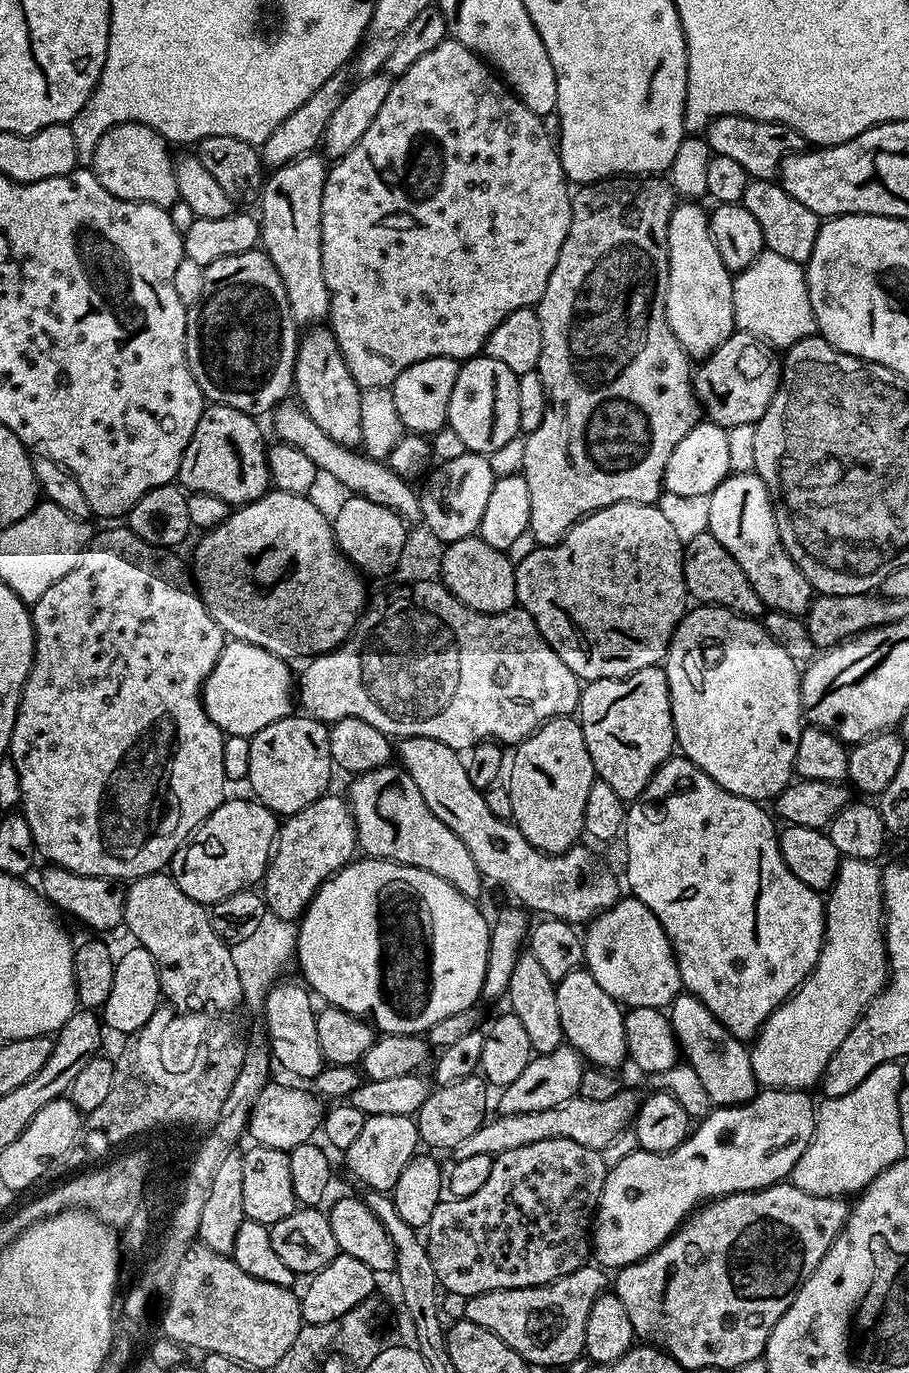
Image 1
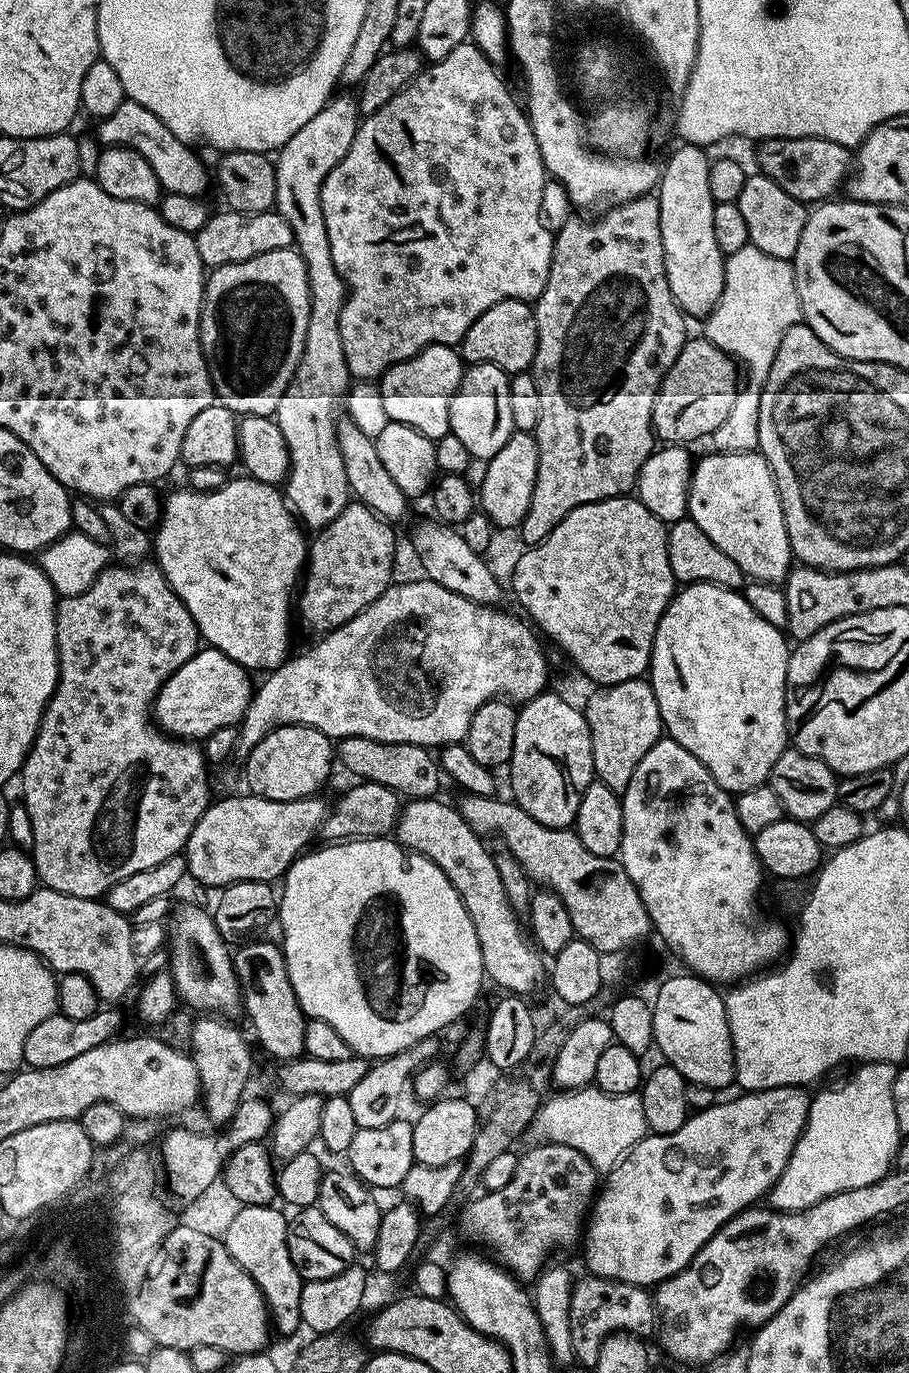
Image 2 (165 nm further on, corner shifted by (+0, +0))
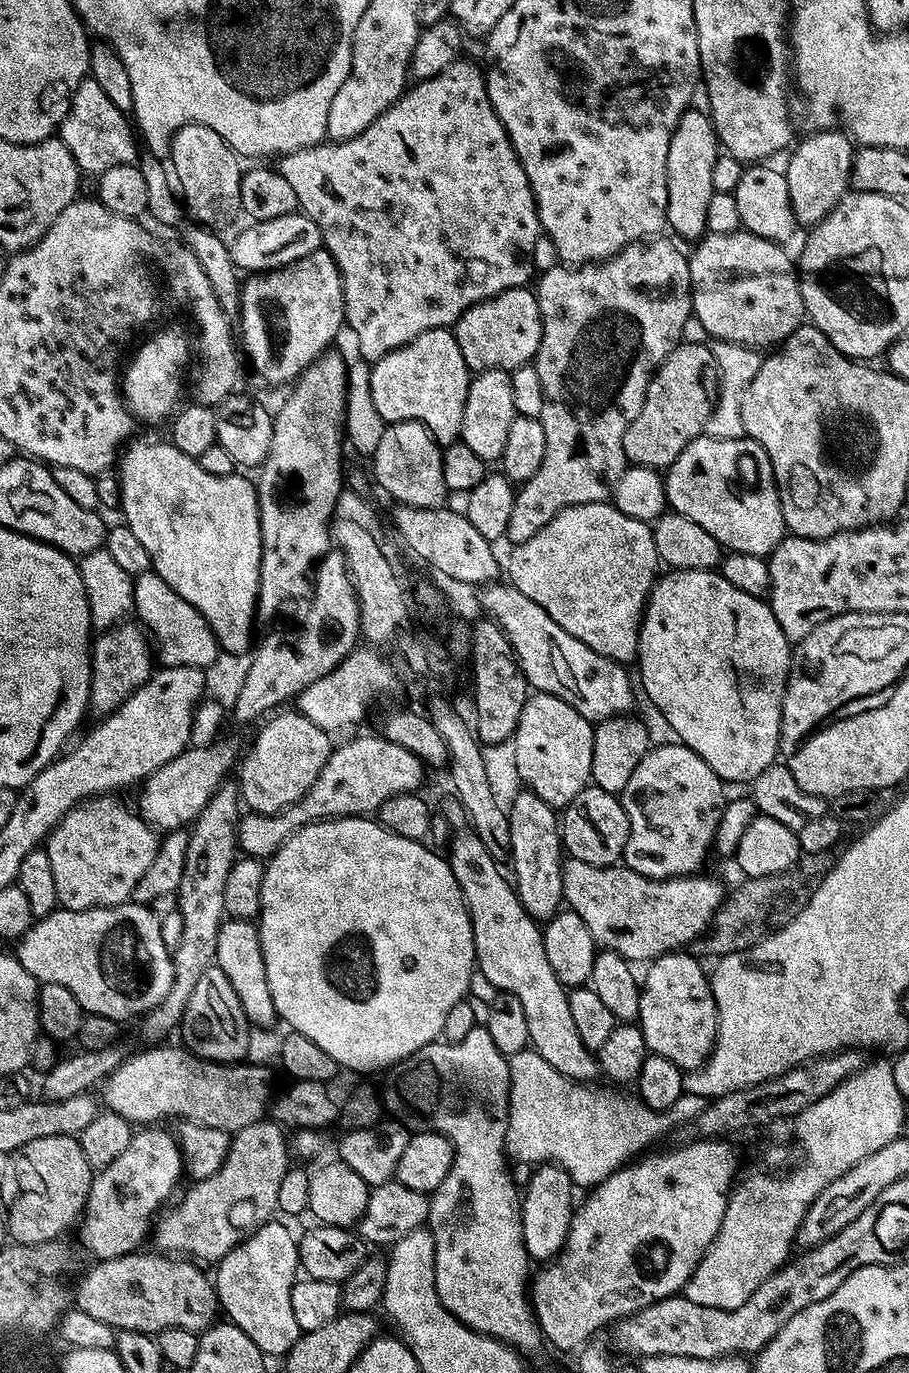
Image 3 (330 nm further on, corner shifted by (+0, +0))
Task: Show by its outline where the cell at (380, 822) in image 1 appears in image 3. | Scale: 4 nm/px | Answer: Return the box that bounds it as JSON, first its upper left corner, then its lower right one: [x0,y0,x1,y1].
[442,798,601,1082]

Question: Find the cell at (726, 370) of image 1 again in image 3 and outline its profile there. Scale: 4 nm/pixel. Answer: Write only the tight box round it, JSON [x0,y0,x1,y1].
[622,342,720,470]

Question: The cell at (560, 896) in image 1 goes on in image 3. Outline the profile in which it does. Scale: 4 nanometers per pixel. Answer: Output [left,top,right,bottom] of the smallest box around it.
[564,860,726,962]

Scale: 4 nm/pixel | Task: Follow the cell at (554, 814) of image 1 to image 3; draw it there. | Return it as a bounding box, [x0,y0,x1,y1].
[510,692,594,810]

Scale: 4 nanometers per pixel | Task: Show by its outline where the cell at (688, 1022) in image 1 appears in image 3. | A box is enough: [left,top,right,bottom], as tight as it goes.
[638,950,716,1070]

